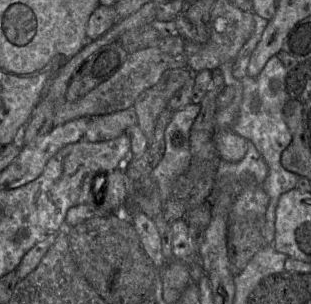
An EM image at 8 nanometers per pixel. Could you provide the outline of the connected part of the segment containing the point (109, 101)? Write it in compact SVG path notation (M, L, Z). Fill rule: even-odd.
M177 33L155 41L151 46L128 54L121 68L109 79L99 84L77 101L63 101L54 115L54 126L61 125L79 117L95 117L111 114L133 107L138 96L146 89L154 86L164 72L170 69L188 68L184 49L184 39Z

